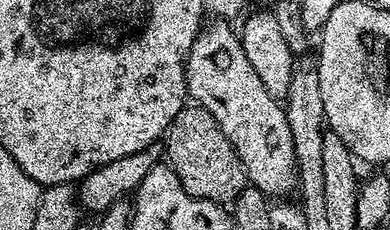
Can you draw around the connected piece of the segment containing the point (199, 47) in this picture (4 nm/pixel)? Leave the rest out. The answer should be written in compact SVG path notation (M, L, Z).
M216 20L213 26L205 25L196 39L192 41L192 47L188 53L188 61L184 64L184 75L188 85L188 98L195 105L201 106L214 120L218 120L218 128L226 135L226 140L238 152L238 160L242 160L244 171L249 183L256 186L269 199L280 200L288 193L295 191L298 186L298 171L296 169L296 153L294 152L294 136L290 136L290 124L286 120L286 112L283 105L262 84L258 72L250 65L246 52L240 43L239 33L231 30L229 23L224 20Z

